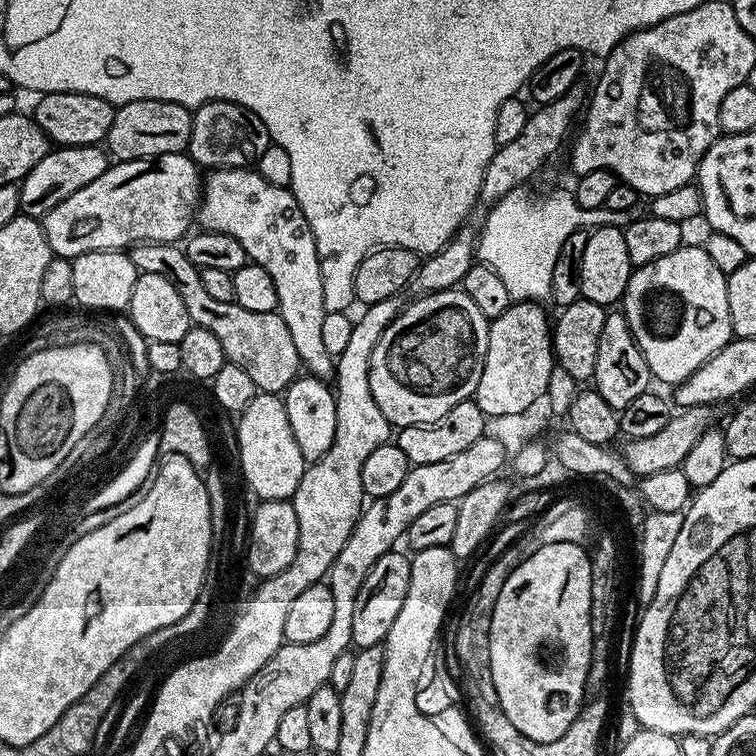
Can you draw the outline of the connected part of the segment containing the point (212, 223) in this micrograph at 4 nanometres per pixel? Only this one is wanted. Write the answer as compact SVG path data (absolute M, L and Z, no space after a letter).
M251 167L247 168L217 168L209 171L202 180L202 191L200 193L200 203L198 205L198 224L205 232L217 232L218 234L230 234L230 238L235 238L242 246L242 250L246 250L249 261L258 266L262 266L262 270L266 270L266 274L270 274L270 282L274 282L274 290L278 294L278 302L276 307L279 311L282 322L286 322L286 330L290 330L290 338L294 342L294 347L298 350L298 358L301 365L311 375L321 378L328 378L334 372L334 358L326 350L326 346L322 342L322 318L328 311L324 305L322 298L322 270L320 269L320 259L318 258L318 250L314 246L314 234L310 230L310 226L306 222L306 218L302 214L302 210L298 206L298 202L294 198L291 188L283 188L282 186L273 186L271 182L266 182L266 178L262 178L262 174L258 174Z

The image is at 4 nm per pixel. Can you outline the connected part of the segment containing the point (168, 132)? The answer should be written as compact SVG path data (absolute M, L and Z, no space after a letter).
M135 100L116 108L106 148L117 161L150 160L153 156L184 152L190 142L193 109L178 102Z

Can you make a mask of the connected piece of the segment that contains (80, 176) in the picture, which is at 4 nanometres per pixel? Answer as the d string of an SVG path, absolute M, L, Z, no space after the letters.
M95 144L73 148L53 147L44 155L42 162L38 162L38 166L34 166L34 170L30 170L19 181L21 213L43 218L47 212L54 210L54 206L58 206L58 202L82 190L82 186L90 186L90 182L94 182L94 178L98 178L98 174L102 174L109 166L109 153Z

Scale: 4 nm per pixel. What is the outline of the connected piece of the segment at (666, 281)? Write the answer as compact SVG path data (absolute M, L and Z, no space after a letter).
M703 246L688 247L633 267L622 301L624 317L646 358L646 366L657 381L667 386L690 378L702 362L733 339L730 305L726 303L728 277L710 262Z

